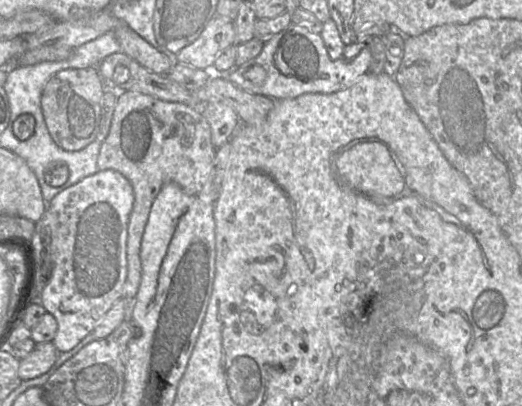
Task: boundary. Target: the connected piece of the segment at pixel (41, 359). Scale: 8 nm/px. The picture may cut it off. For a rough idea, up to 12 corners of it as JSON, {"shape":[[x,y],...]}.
{"shape":[[53,342],[36,344],[20,360],[19,377],[50,370],[59,355]]}

